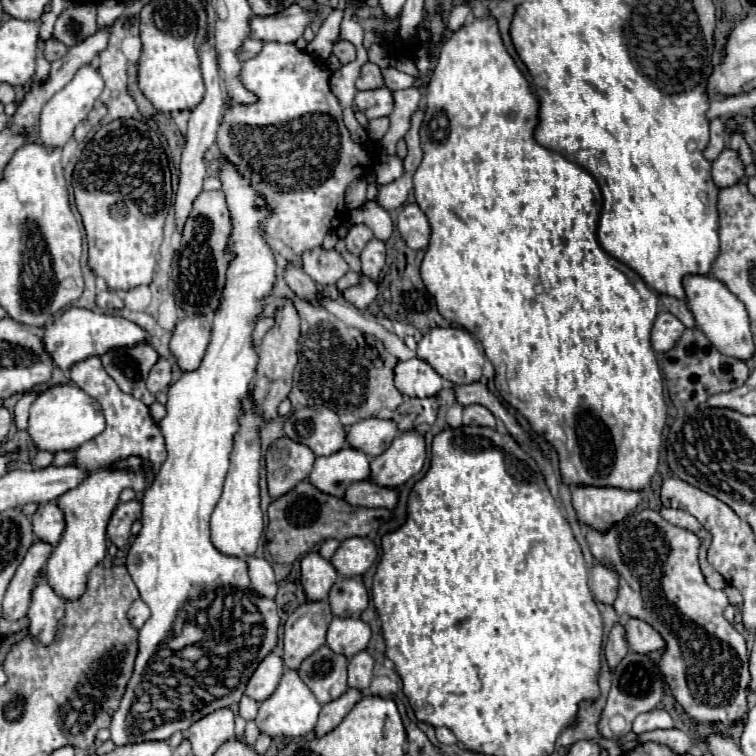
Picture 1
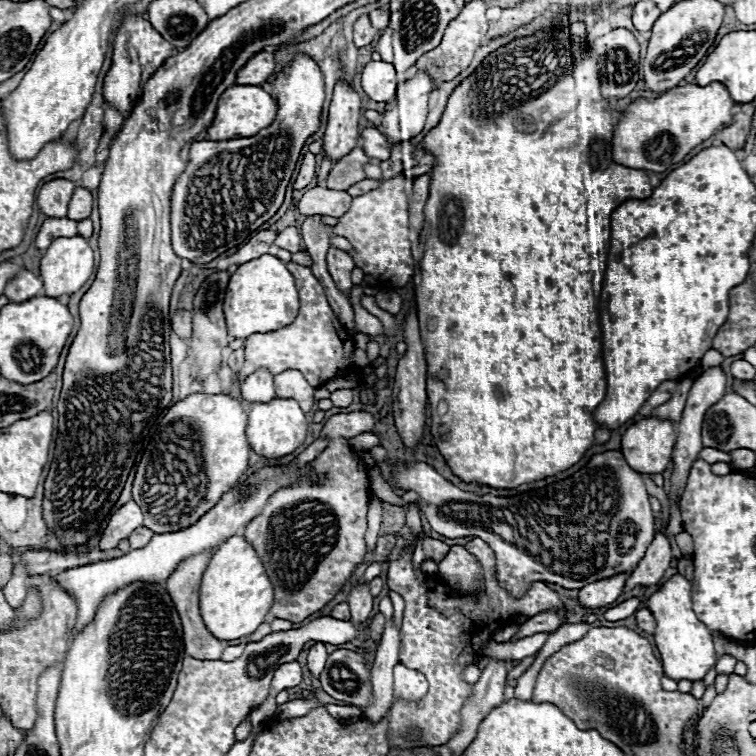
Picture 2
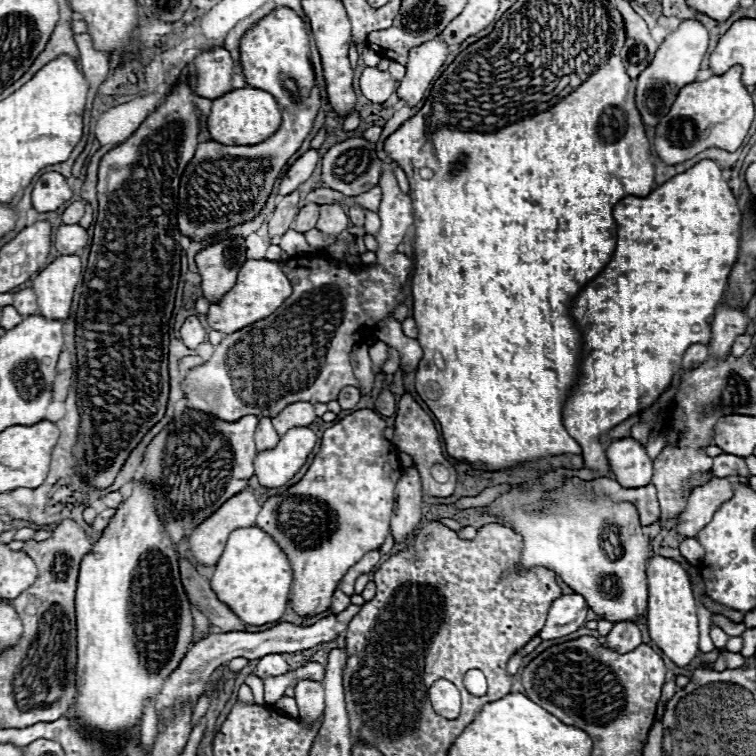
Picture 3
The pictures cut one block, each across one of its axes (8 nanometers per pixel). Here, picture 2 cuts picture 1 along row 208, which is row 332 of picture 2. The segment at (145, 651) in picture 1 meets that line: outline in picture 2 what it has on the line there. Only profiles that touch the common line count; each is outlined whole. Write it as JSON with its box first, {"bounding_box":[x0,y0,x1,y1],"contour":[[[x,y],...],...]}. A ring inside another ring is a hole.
{"bounding_box":[224,254,298,338],"contour":[[[264,254],[256,260],[250,260],[230,276],[226,298],[224,298],[224,314],[228,332],[234,338],[248,338],[252,334],[274,332],[286,324],[292,324],[298,314],[298,290],[292,274],[286,264],[270,254]]]}

